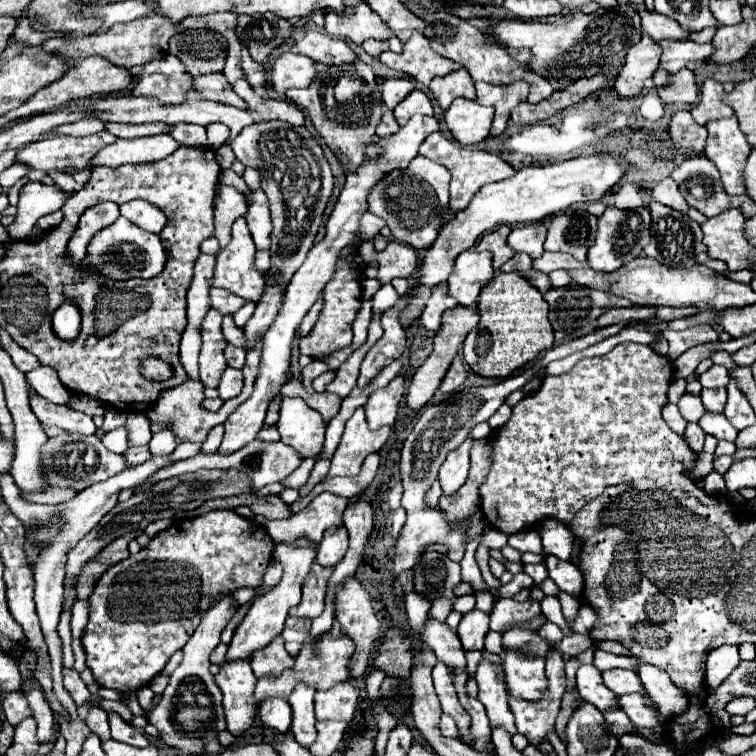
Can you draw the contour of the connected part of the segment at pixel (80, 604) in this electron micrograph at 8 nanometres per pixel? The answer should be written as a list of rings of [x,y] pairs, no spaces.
[[[78,600],[74,603],[71,617],[71,633],[74,638],[81,638],[89,620],[88,600]]]

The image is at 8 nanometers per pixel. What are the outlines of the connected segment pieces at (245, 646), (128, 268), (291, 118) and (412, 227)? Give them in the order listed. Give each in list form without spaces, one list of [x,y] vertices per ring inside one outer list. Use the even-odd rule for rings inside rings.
[[[278,543],[275,545],[273,557],[279,559],[279,563],[283,565],[283,577],[281,577],[281,581],[273,589],[269,589],[267,593],[259,595],[251,603],[249,613],[245,615],[245,619],[241,621],[241,625],[235,629],[233,641],[229,643],[227,661],[249,659],[255,649],[263,649],[263,645],[267,645],[269,641],[273,641],[273,637],[283,631],[283,623],[287,619],[289,609],[297,607],[299,601],[301,601],[301,585],[303,585],[303,579],[307,577],[307,573],[311,571],[315,555],[317,555],[317,549],[293,548],[289,543]]]
[[[119,217],[107,229],[101,229],[91,245],[87,247],[87,257],[83,265],[93,265],[101,275],[111,279],[129,279],[129,277],[143,277],[151,279],[161,273],[165,267],[165,249],[161,247],[161,239],[155,233],[149,233],[125,217]]]
[[[239,79],[233,83],[233,91],[247,103],[249,111],[255,111],[261,119],[281,119],[291,125],[303,125],[305,117],[303,111],[297,109],[293,103],[287,101],[277,101],[277,99],[263,99],[253,93],[249,83],[245,79]]]
[[[419,155],[407,169],[393,169],[379,179],[379,183],[369,191],[367,197],[369,213],[383,217],[397,241],[403,241],[413,249],[427,249],[433,245],[439,229],[451,217],[449,181],[451,173],[443,165]]]

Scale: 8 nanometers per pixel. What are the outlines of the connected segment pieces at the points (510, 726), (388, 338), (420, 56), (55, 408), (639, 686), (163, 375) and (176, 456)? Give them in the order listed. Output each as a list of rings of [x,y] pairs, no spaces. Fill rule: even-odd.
[[[485,657],[479,661],[475,677],[473,677],[479,685],[477,699],[485,705],[491,725],[503,725],[503,727],[507,727],[509,733],[515,735],[517,729],[515,729],[513,713],[507,703],[507,689],[503,685],[503,681],[499,679],[497,669],[499,669],[499,665]]]
[[[401,297],[391,309],[387,309],[381,315],[381,327],[383,327],[383,337],[369,349],[369,353],[365,355],[363,363],[361,363],[361,375],[357,379],[357,387],[365,389],[381,371],[383,367],[387,367],[389,363],[393,363],[395,359],[401,357],[401,353],[405,351],[405,329],[399,323],[401,311],[405,309],[407,299]]]
[[[413,33],[403,43],[403,53],[397,55],[397,53],[385,51],[385,53],[381,53],[379,59],[387,67],[409,75],[409,77],[417,79],[423,85],[429,85],[431,79],[437,77],[437,75],[449,75],[455,69],[461,69],[459,63],[437,55],[431,49],[429,41],[421,33]]]
[[[31,397],[31,407],[35,417],[43,425],[55,425],[65,431],[81,433],[81,435],[93,435],[97,430],[91,415],[79,413],[69,405],[55,405],[43,397]]]
[[[609,669],[609,671],[603,671],[603,681],[605,681],[605,685],[607,685],[615,695],[627,695],[627,693],[639,691],[639,693],[643,693],[643,695],[647,697],[647,693],[645,693],[645,689],[643,689],[643,683],[639,681],[639,677],[637,677],[635,671],[629,671],[629,669]]]
[[[151,359],[143,363],[143,373],[147,373],[147,377],[155,377],[157,381],[171,377],[171,369],[167,369],[163,361],[151,361]]]
[[[183,443],[183,445],[177,445],[175,451],[169,455],[173,461],[181,461],[181,459],[189,459],[189,457],[195,457],[197,453],[201,453],[201,447],[203,443]]]

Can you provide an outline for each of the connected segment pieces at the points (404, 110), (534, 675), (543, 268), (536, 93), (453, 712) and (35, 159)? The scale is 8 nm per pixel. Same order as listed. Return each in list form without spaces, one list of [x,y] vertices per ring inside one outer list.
[[[411,91],[395,109],[395,119],[399,125],[405,125],[409,121],[409,117],[413,117],[415,113],[423,113],[423,115],[433,115],[433,105],[429,101],[429,97],[423,91]]]
[[[505,649],[503,671],[509,695],[525,701],[539,701],[547,689],[545,657],[529,657],[517,649]]]
[[[543,253],[539,259],[533,259],[533,269],[541,273],[551,273],[555,269],[575,269],[575,267],[581,267],[581,263],[567,253]]]
[[[527,73],[525,79],[531,83],[531,91],[529,91],[529,99],[527,99],[529,103],[539,103],[539,101],[547,99],[555,91],[553,85],[545,77],[541,77],[537,73]]]
[[[441,661],[433,667],[433,683],[435,683],[437,697],[441,701],[443,713],[447,713],[455,719],[455,723],[459,725],[459,731],[461,731],[459,739],[467,743],[467,725],[471,723],[471,719],[467,717],[467,711],[459,705],[459,697],[457,697],[453,679],[451,679],[451,671]]]
[[[99,131],[87,137],[55,135],[49,139],[33,141],[23,149],[17,149],[15,163],[23,163],[31,169],[51,171],[65,167],[87,167],[87,161],[95,157],[103,147],[115,143],[117,137],[109,131]]]

